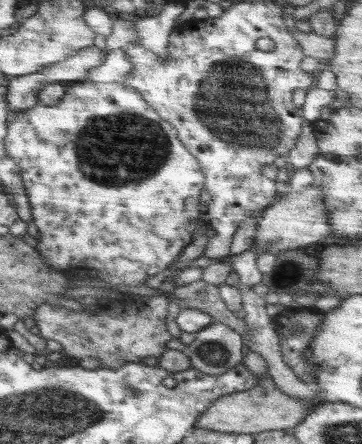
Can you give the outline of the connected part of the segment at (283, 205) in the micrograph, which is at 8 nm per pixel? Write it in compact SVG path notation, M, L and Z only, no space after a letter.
M309 185L301 189L280 195L273 204L271 204L256 222L255 239L253 249L259 256L267 251L279 253L287 249L301 249L307 245L313 245L321 241L323 237L330 237L331 227L327 221L327 209L323 205L323 193L321 185Z

